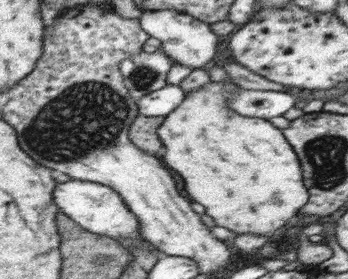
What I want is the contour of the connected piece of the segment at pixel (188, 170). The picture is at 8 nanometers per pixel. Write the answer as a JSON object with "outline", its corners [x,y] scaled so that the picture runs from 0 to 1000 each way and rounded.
{"outline":[[[603,290],[578,315],[569,315],[569,323],[555,323],[534,337],[529,358],[489,409],[471,419],[468,441],[454,455],[454,487],[466,505],[468,527],[477,530],[477,545],[471,541],[463,563],[489,606],[523,631],[540,703],[546,703],[557,724],[569,724],[569,731],[580,731],[580,738],[592,746],[592,767],[615,781],[615,796],[621,796],[618,810],[655,817],[655,824],[678,832],[681,842],[724,832],[724,839],[782,846],[787,832],[810,824],[810,817],[828,803],[828,789],[833,789],[839,774],[851,774],[851,760],[874,742],[874,731],[888,717],[888,685],[874,659],[871,609],[856,559],[845,552],[845,538],[839,538],[833,516],[822,509],[822,495],[816,495],[816,480],[810,480],[813,466],[799,466],[799,459],[782,452],[776,437],[741,437],[741,423],[695,416],[672,401],[672,394],[652,376],[652,351],[658,351],[681,315],[687,315],[687,308],[667,290]]]}

